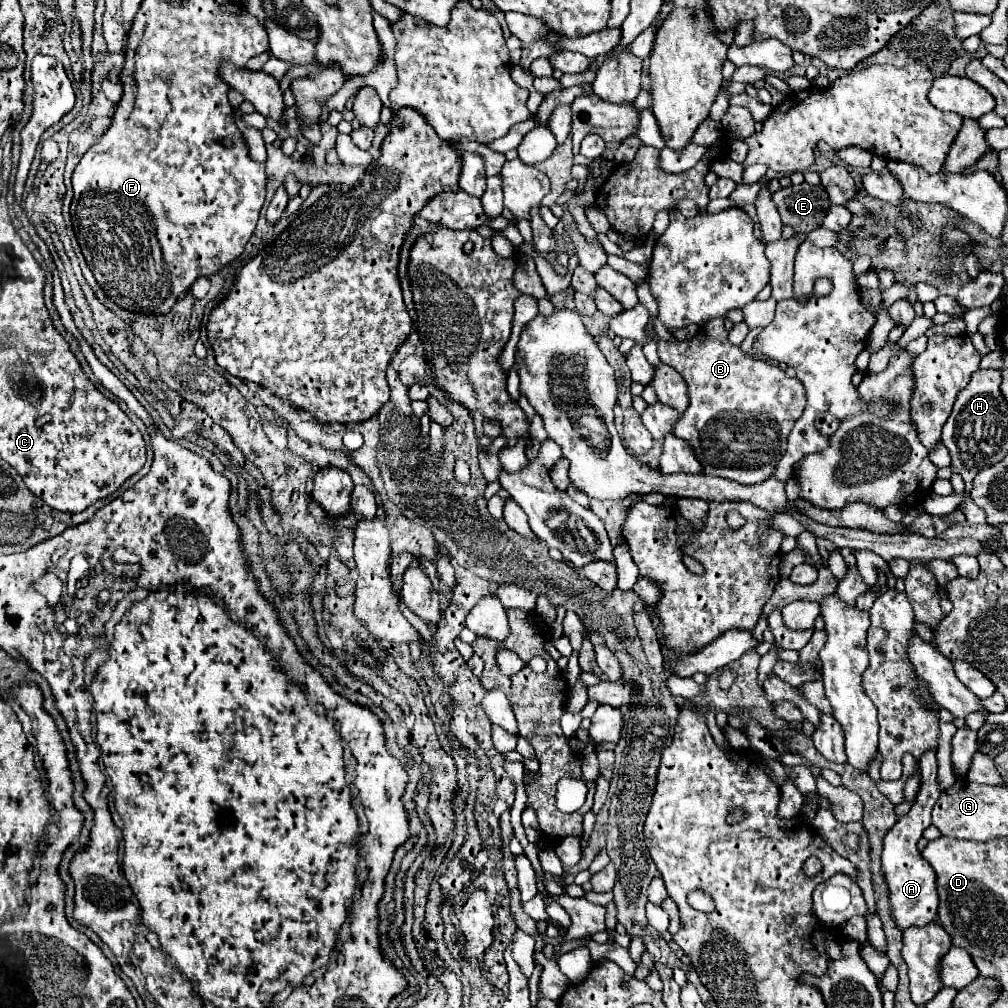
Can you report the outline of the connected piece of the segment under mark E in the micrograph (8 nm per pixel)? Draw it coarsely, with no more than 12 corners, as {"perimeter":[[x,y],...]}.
{"perimeter":[[808,182],[774,192],[782,224],[818,228],[830,208],[822,186]]}

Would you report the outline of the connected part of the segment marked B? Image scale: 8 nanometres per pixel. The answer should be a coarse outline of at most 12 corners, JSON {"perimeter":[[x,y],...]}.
{"perimeter":[[722,318],[658,340],[704,474],[774,474],[806,390]]}

